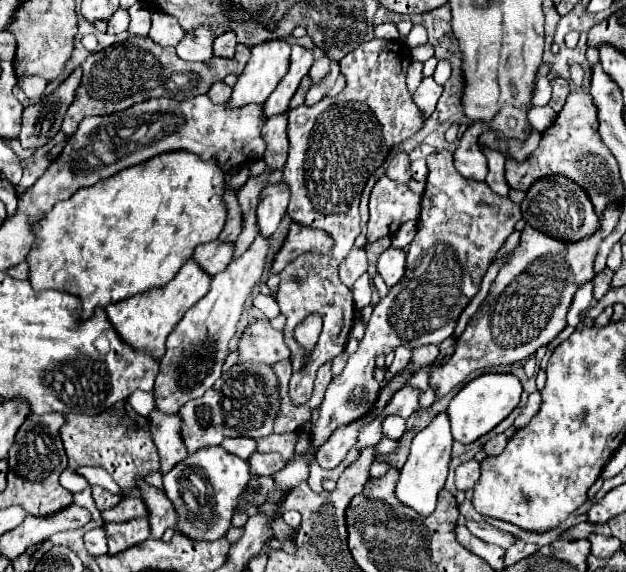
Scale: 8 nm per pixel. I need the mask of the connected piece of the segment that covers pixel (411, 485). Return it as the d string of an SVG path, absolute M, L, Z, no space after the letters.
M439 413L431 421L431 425L419 431L413 439L409 459L403 465L401 477L395 487L395 495L401 505L415 509L421 517L429 517L435 511L437 493L443 489L445 479L447 479L447 467L451 461L451 445L453 445L453 437L451 437L451 425L447 419L447 413Z

